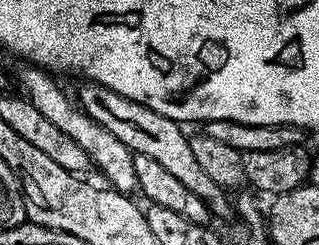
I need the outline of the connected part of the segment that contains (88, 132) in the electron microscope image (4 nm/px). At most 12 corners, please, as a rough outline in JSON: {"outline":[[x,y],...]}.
{"outline":[[22,64],[23,93],[71,135],[119,193],[138,188],[134,153],[81,112],[48,69]]}

